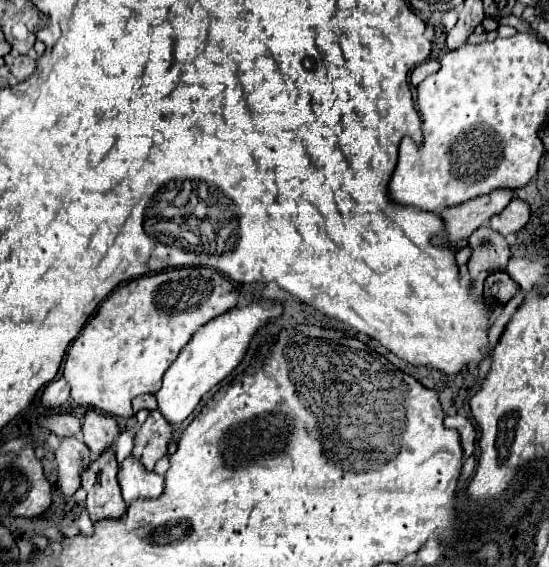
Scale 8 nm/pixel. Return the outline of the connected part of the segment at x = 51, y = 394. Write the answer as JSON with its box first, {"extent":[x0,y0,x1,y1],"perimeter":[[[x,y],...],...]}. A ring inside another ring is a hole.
{"extent":[42,378,70,408],"perimeter":[[[58,378],[58,380],[50,382],[50,384],[44,388],[42,406],[56,408],[56,406],[62,406],[68,398],[70,398],[70,386],[68,386],[66,378]]]}

